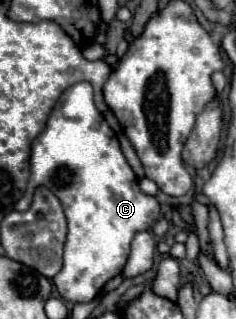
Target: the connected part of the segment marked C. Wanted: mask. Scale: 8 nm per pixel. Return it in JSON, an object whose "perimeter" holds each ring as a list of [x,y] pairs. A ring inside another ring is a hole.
{"perimeter":[[[90,83],[72,85],[60,95],[56,107],[52,109],[52,113],[48,117],[44,131],[32,143],[30,171],[32,171],[32,175],[28,179],[28,191],[16,203],[16,211],[28,209],[36,185],[48,187],[60,199],[60,203],[64,205],[66,219],[68,219],[68,237],[64,243],[64,267],[60,269],[60,273],[54,275],[52,281],[54,281],[58,293],[66,301],[70,301],[70,303],[92,301],[100,293],[100,289],[106,285],[106,281],[120,275],[120,271],[124,269],[128,255],[130,255],[132,237],[138,231],[152,229],[152,225],[160,217],[160,205],[154,197],[148,197],[140,191],[138,179],[136,179],[134,171],[130,169],[130,165],[126,163],[126,159],[120,151],[118,139],[114,137],[112,129],[108,127],[108,123],[104,121],[104,117],[100,115],[100,111],[94,105]]]}

